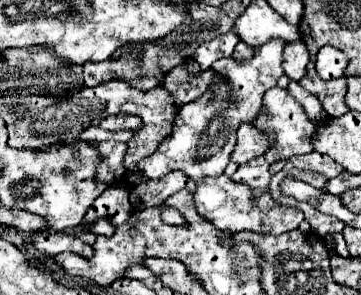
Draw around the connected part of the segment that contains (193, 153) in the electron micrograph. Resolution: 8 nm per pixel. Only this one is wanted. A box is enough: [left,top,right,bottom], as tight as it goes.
[142,38,286,180]

